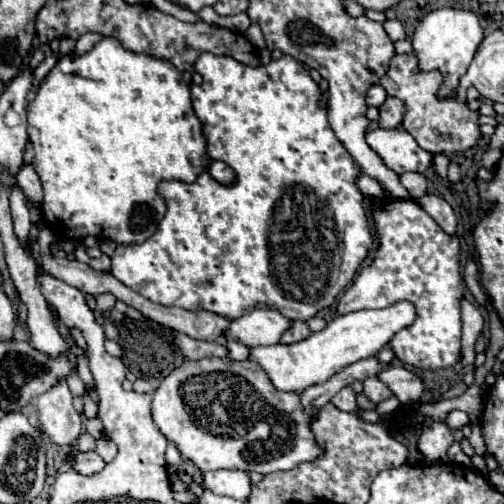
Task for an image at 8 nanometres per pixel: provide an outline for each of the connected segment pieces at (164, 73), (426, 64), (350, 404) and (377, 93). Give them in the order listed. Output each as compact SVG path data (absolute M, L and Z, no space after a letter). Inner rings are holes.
M110 37L98 41L80 57L66 55L58 59L36 97L28 103L28 135L34 143L32 163L44 189L42 219L58 239L84 239L92 235L118 245L140 245L156 233L158 223L166 215L166 201L158 191L160 181L178 179L194 183L202 171L210 171L222 183L234 181L234 173L226 163L208 157L202 123L192 111L190 89L174 65L132 53ZM192 151L202 155L202 167L190 165L188 155Z
M436 9L428 13L418 27L414 29L412 35L412 47L414 55L418 59L418 73L428 73L428 71L440 71L442 73L442 85L436 91L440 99L456 97L458 87L460 87L460 77L466 73L476 47L484 39L478 15L462 9Z
M344 387L332 399L332 403L341 411L354 412L356 403L356 394L350 387Z
M372 85L372 87L368 89L368 95L366 95L366 105L368 105L368 107L380 107L386 97L388 97L388 95L386 95L386 91L384 91L380 85Z

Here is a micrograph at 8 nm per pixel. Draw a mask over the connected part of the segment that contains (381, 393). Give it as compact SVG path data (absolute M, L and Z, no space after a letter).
M370 377L370 379L364 381L364 395L366 395L370 401L374 401L374 403L392 397L390 389L388 389L386 385L382 385L376 377Z

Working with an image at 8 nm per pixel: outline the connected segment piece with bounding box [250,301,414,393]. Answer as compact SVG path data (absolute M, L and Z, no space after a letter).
M400 301L398 305L386 309L362 309L348 315L338 315L332 319L322 331L312 333L308 339L292 343L292 345L268 345L268 347L252 347L250 359L260 365L260 369L268 375L272 385L278 391L300 393L302 389L328 381L334 373L342 371L346 365L354 361L374 357L398 329L404 329L414 321L414 305L408 301Z

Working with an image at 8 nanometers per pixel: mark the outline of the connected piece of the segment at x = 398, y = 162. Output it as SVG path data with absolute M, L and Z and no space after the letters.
M372 129L366 133L366 143L394 173L424 173L432 163L432 153L420 149L414 137L402 129Z

